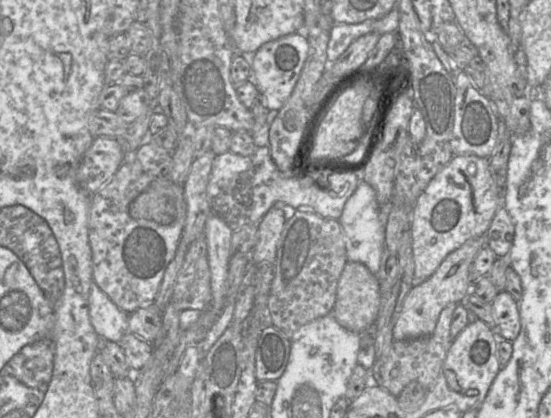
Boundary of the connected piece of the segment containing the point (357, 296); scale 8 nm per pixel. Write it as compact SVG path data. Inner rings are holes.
M347 261L340 275L336 301L332 315L344 328L356 333L368 333L374 327L382 307L380 281L366 265L360 262Z

